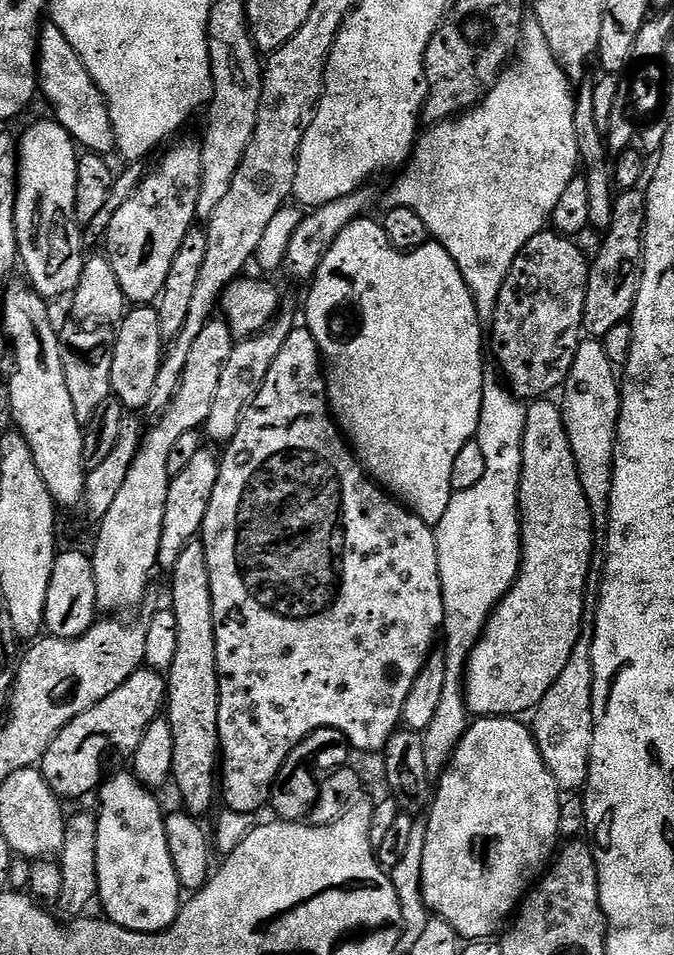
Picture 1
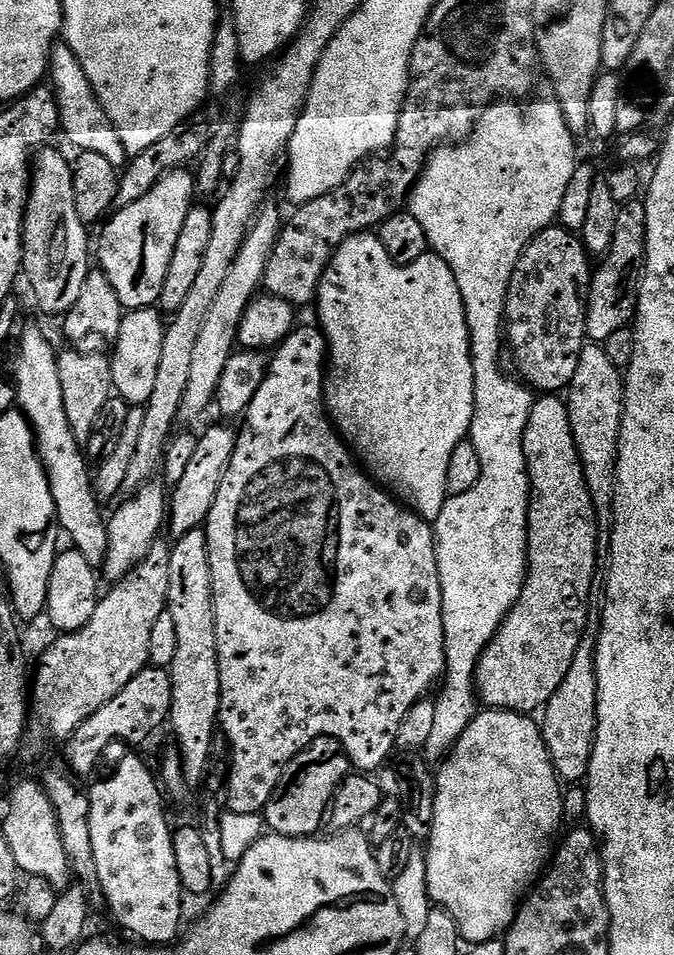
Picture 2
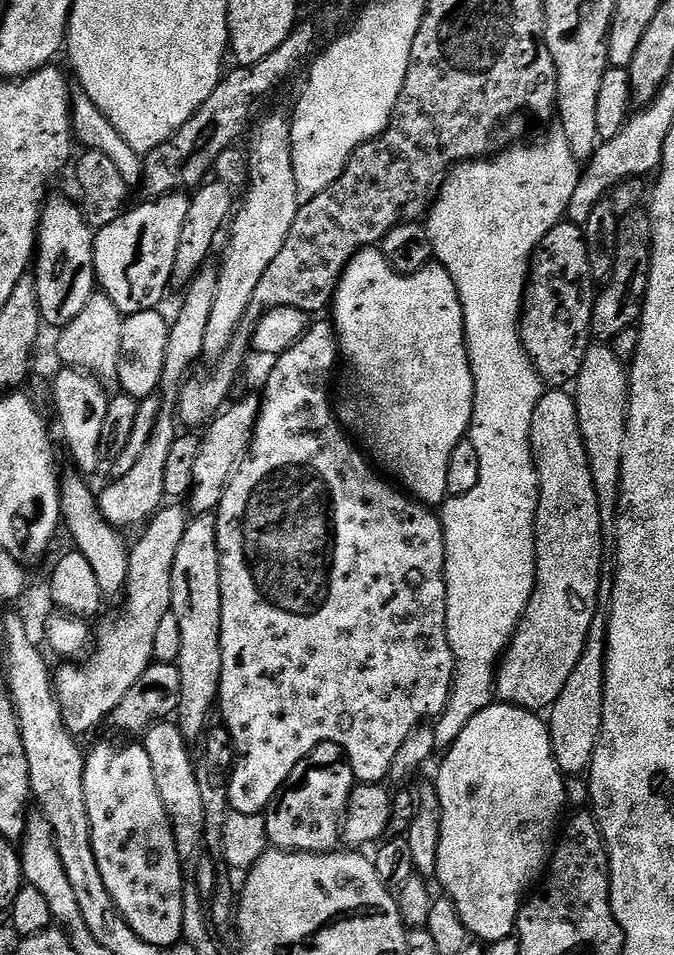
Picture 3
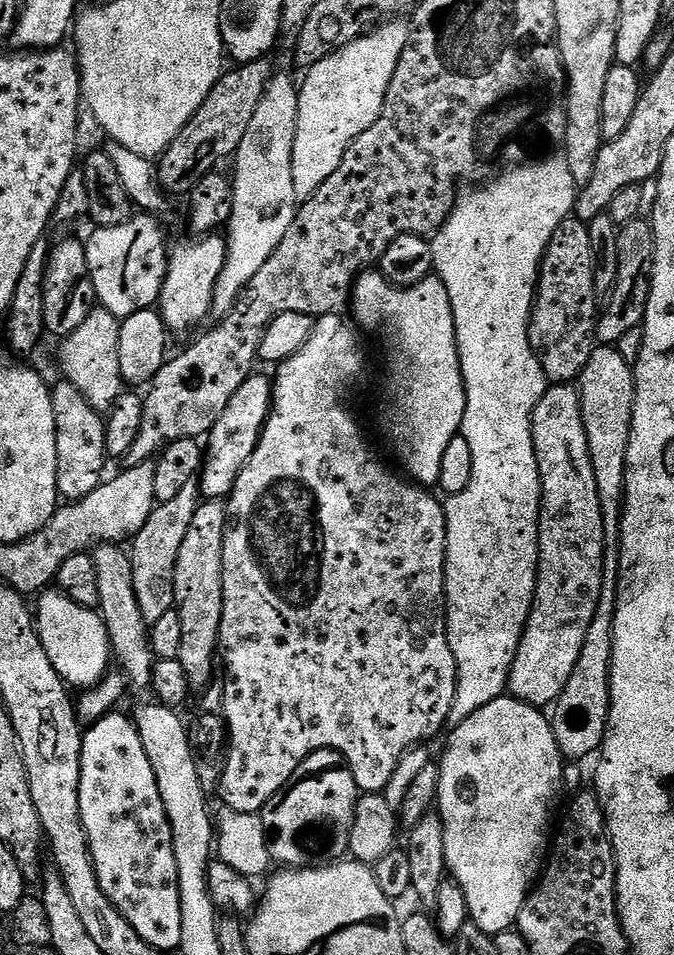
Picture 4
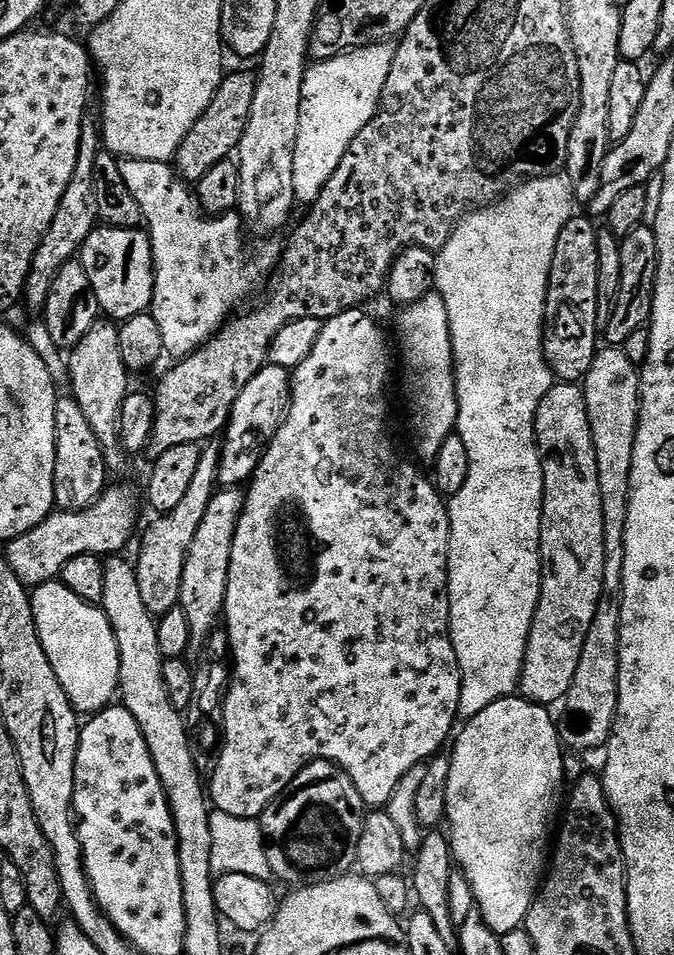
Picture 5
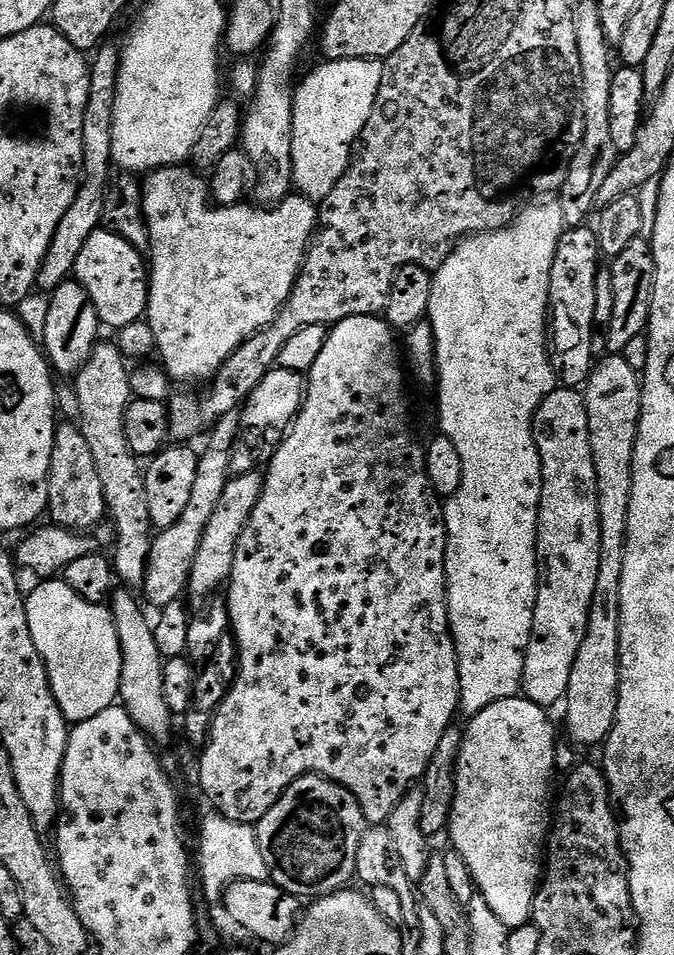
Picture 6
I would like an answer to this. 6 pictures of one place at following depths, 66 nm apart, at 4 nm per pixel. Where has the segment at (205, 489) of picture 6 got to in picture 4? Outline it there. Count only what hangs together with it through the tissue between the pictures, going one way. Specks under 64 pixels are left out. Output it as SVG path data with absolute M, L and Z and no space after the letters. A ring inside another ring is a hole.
M196 480L186 482L185 488L175 498L170 498L170 502L157 503L150 518L146 518L146 526L142 526L142 530L138 530L138 534L130 541L138 606L149 626L158 622L162 614L175 609L174 566L178 566L178 550L182 550L182 541L190 530L190 522L194 522L194 514L201 502L199 483Z

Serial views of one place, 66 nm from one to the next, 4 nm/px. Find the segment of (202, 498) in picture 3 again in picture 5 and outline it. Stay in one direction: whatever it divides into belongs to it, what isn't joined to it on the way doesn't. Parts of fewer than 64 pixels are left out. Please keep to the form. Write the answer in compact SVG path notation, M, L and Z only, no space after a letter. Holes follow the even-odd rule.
M267 363L262 370L258 370L258 374L254 374L254 378L250 378L250 382L246 382L246 386L242 386L242 394L238 394L238 402L234 402L230 410L228 427L222 433L216 478L220 488L240 488L251 481L252 475L258 470L264 451L278 434L290 401L290 372L282 366Z

